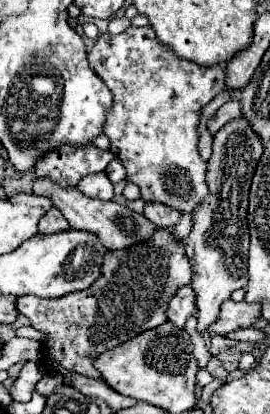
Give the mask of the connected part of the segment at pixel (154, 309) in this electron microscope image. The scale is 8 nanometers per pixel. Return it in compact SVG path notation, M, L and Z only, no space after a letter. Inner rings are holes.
M157 229L145 243L109 251L101 267L101 277L89 289L61 299L41 299L33 295L19 297L17 309L21 309L35 329L47 333L47 341L41 347L41 365L47 373L53 373L51 363L59 363L61 367L67 367L79 375L101 379L101 373L93 367L95 357L119 343L125 343L145 329L165 323L167 303L179 291L179 287L187 285L189 281L191 269L183 243L175 239L171 229Z

